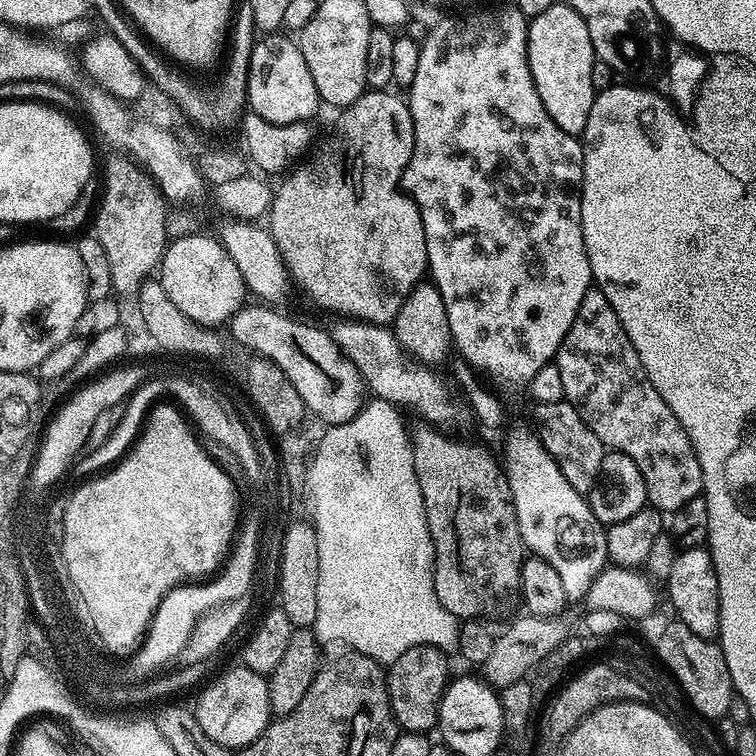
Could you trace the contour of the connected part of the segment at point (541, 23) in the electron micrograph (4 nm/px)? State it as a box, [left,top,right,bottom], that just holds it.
[528,2,598,137]

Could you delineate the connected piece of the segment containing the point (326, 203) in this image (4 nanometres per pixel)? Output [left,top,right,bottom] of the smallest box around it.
[270,91,428,326]

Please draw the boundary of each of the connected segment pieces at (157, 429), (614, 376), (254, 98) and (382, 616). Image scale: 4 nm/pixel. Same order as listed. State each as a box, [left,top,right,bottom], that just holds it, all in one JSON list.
[[62,403,238,655],[554,287,703,514],[248,32,320,125],[304,398,460,666]]

